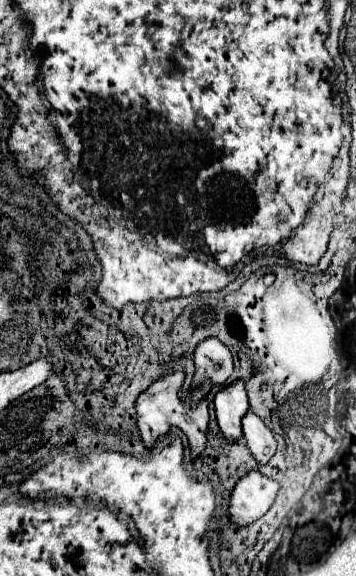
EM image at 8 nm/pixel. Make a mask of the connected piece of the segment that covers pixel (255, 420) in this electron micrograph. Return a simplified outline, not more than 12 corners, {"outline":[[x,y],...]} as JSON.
{"outline":[[251,410],[243,418],[243,436],[257,462],[267,464],[277,440]]}

